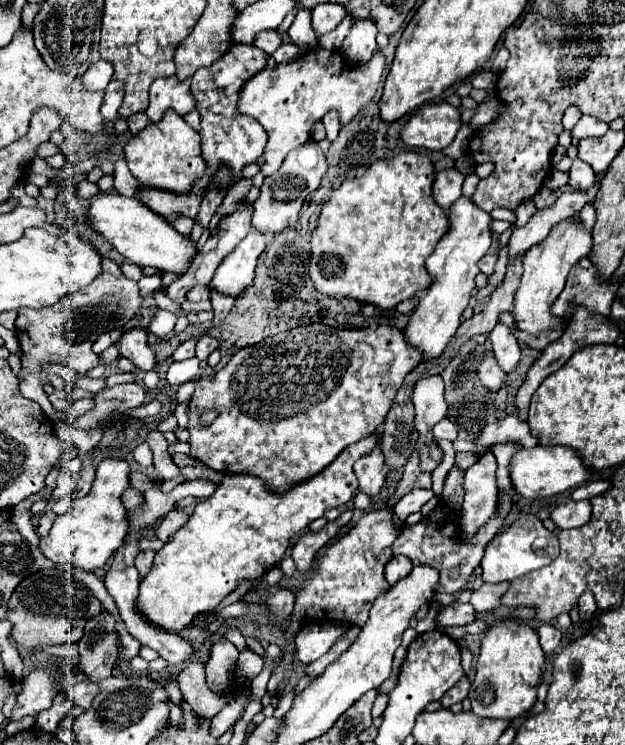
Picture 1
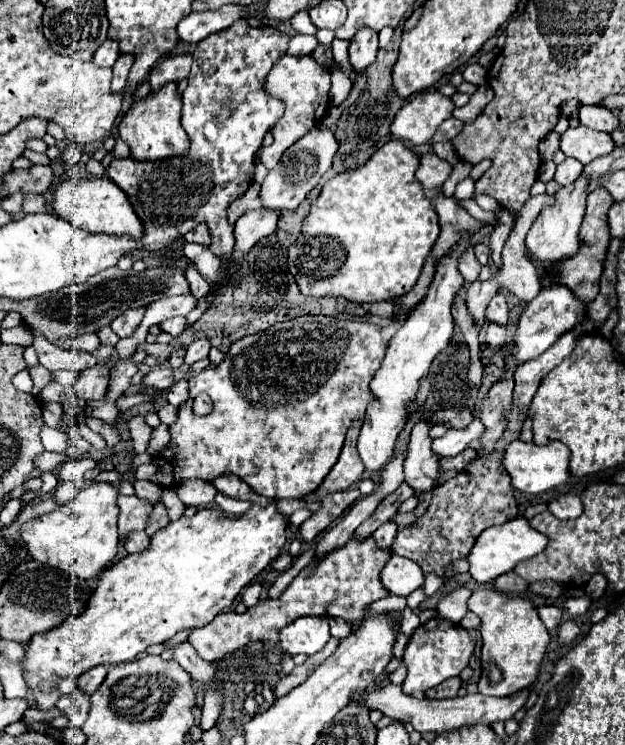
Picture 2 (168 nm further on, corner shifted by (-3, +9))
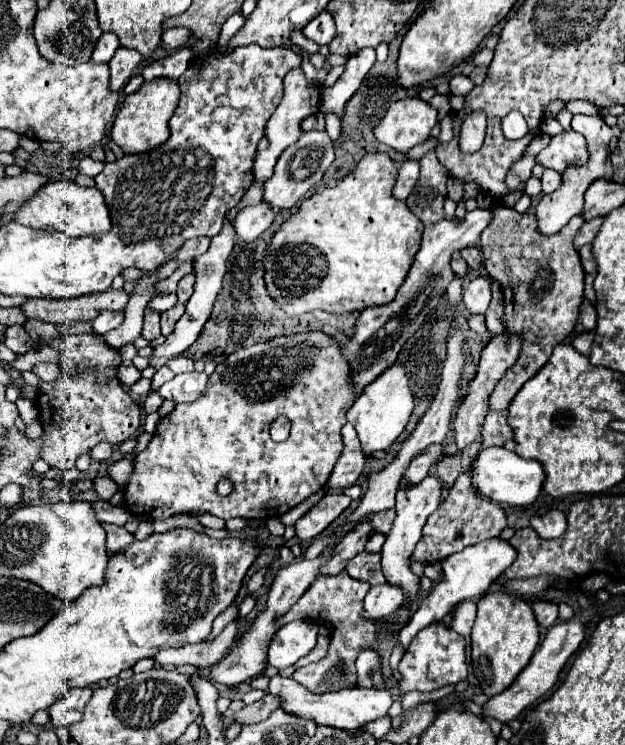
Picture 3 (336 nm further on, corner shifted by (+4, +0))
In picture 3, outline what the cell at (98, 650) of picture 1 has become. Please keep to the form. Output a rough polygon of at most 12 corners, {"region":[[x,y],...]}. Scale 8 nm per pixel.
{"region":[[91,688],[71,690],[49,706],[51,724],[69,728],[83,718]]}

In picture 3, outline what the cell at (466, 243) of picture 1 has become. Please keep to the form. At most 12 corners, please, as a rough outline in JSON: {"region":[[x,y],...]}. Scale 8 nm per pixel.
{"region":[[397,362],[347,410],[363,452],[389,448],[415,400]]}

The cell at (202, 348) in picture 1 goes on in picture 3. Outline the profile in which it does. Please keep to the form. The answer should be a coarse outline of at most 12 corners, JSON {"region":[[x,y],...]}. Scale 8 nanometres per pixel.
{"region":[[185,356],[167,362],[173,374],[191,372],[193,360]]}

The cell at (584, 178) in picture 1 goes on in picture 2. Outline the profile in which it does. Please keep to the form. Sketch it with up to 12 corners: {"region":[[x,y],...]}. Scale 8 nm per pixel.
{"region":[[566,159],[558,165],[554,181],[570,185],[580,177],[584,165]]}

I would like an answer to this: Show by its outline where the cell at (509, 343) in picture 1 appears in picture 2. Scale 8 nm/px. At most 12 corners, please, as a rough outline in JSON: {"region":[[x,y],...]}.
{"region":[[498,293],[486,307],[486,323],[508,325],[508,305]]}

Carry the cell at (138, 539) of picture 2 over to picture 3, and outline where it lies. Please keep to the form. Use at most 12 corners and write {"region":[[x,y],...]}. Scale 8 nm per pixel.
{"region":[[101,524],[107,532],[107,550],[119,552],[131,544],[125,528]]}

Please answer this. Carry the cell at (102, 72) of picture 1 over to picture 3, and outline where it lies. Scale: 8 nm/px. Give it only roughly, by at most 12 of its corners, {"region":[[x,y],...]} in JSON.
{"region":[[103,32],[93,50],[93,62],[109,62],[119,38]]}

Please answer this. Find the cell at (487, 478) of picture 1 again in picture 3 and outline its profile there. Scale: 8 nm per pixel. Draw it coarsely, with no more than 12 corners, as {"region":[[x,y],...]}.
{"region":[[517,334],[493,338],[455,410],[459,450],[479,434],[487,400],[519,356]]}

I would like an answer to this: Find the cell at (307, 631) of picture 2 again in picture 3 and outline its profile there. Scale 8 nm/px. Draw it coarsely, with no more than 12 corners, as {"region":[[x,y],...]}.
{"region":[[295,620],[269,644],[269,664],[281,670],[315,646],[317,624]]}

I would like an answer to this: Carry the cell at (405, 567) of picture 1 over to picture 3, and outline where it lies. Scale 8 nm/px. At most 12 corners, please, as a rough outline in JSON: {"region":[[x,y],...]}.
{"region":[[371,586],[363,618],[391,618],[403,606],[399,586]]}

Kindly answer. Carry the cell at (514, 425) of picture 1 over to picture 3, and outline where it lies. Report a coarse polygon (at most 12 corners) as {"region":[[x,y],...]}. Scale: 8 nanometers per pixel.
{"region":[[435,444],[413,458],[399,486],[415,486],[429,468],[443,458],[443,446]]}

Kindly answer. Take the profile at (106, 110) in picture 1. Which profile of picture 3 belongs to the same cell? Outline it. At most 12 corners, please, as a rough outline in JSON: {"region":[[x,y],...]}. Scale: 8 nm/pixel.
{"region":[[121,46],[109,62],[111,90],[137,74],[143,56]]}

